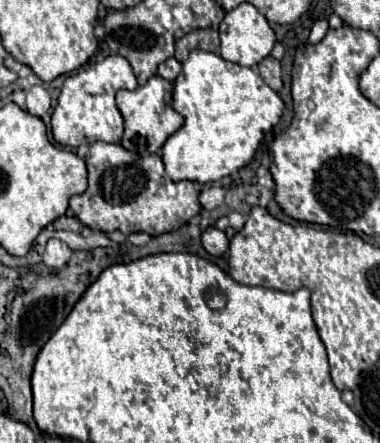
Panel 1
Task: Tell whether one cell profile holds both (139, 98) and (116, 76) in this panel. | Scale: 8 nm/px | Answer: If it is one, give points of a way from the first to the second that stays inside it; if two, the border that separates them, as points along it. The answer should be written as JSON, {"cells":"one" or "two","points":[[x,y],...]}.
{"cells":"two","points":[[120,142],[124,132],[124,118],[122,117],[120,110],[118,109],[115,96],[120,89],[134,90],[137,89],[139,85]]}

